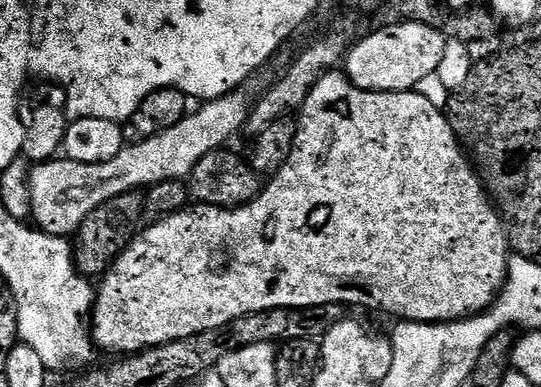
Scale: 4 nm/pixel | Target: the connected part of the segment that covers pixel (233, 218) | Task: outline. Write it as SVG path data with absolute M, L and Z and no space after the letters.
M334 71L325 73L319 83L315 83L313 90L307 95L307 99L299 110L296 118L297 134L291 155L283 168L272 174L273 181L262 188L261 194L253 201L248 201L246 205L238 205L236 209L220 209L214 205L197 205L196 207L186 207L181 212L171 215L162 221L154 221L148 227L142 228L129 246L117 257L117 260L109 266L107 272L100 278L101 290L97 293L97 302L94 300L91 305L91 318L93 317L93 333L91 329L91 340L98 350L106 349L109 353L123 353L119 355L136 355L144 353L146 349L153 349L157 345L166 345L179 339L187 339L191 335L199 335L203 331L211 331L215 327L223 327L243 315L251 315L259 311L271 311L272 309L306 309L307 307L319 307L320 305L362 305L365 309L382 309L385 313L390 313L393 319L403 321L422 321L428 325L439 325L443 321L463 321L467 317L476 317L479 313L484 313L489 306L497 300L497 294L505 287L505 276L509 274L509 259L511 256L511 246L505 228L505 222L501 220L501 214L497 212L494 202L488 192L483 188L480 177L477 176L466 152L461 148L461 142L453 134L453 128L449 126L448 116L442 110L435 107L435 103L427 103L423 95L415 91L407 93L375 93L373 91L363 91L350 83L344 72Z

